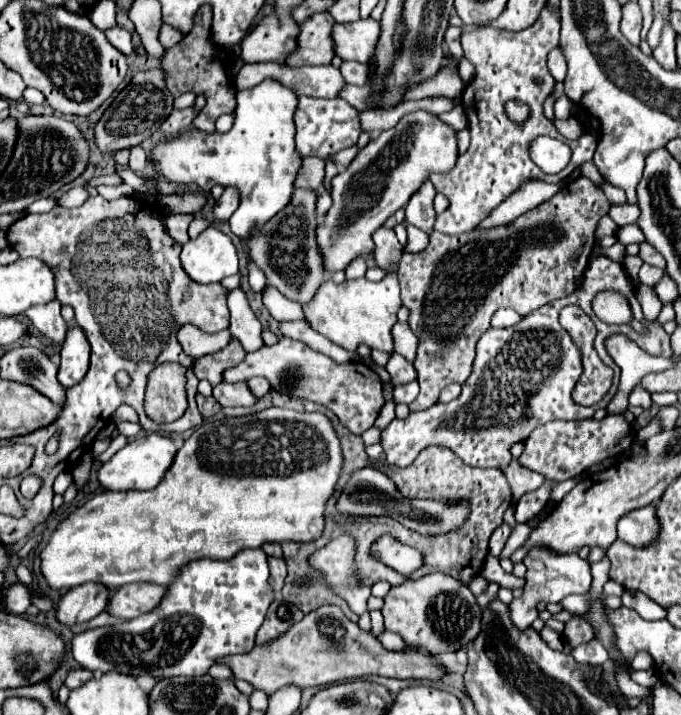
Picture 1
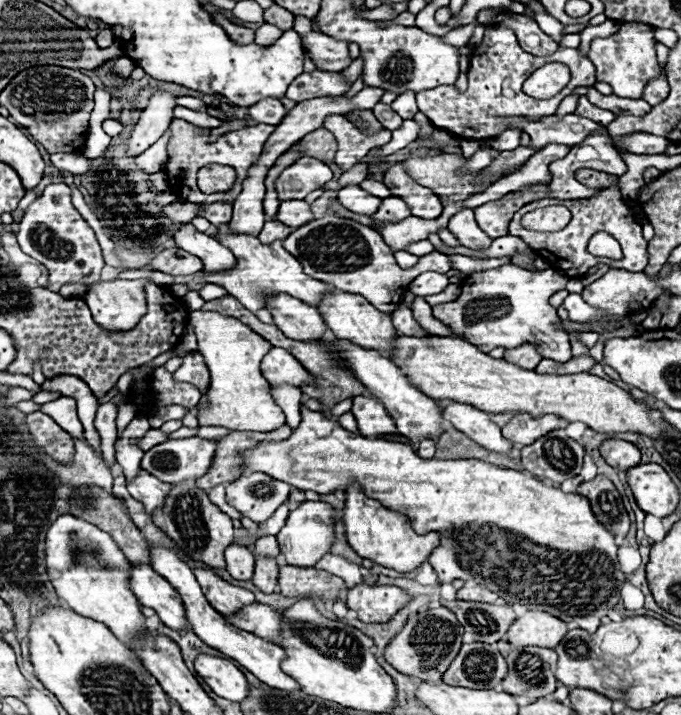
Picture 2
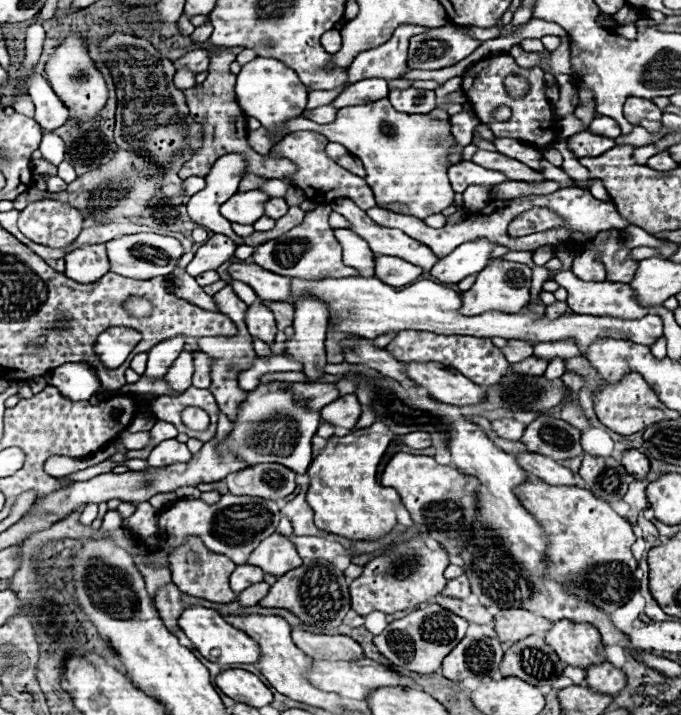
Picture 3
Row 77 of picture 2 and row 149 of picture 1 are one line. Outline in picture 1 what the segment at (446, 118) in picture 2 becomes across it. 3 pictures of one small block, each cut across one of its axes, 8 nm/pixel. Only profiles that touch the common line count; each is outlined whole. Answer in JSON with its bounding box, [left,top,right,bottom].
[430,4,596,234]

